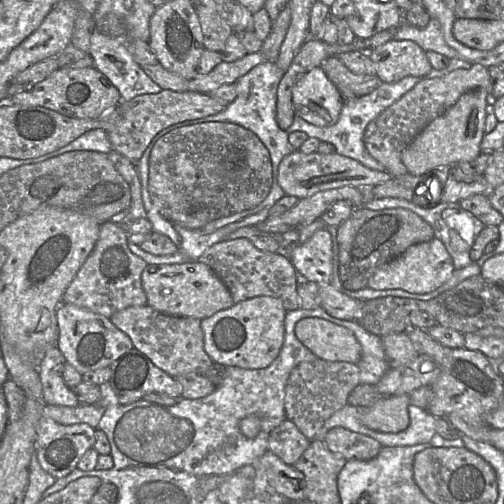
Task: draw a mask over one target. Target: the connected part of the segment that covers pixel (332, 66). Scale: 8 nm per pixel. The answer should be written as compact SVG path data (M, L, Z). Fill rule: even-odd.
M338 56L327 58L321 65L325 75L336 86L343 99L367 95L382 84L377 75L355 74Z

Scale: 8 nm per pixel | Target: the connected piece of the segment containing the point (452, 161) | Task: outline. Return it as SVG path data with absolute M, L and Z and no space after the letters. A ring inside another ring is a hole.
M476 88L464 93L453 106L428 124L403 151L402 162L407 171L413 175L422 175L437 168L450 168L458 163L474 160L481 153L480 143L485 135L484 127L488 103L490 103L490 95L483 88Z

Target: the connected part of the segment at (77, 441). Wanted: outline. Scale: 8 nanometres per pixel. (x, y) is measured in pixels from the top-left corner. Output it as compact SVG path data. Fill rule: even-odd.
M42 415L36 426L36 454L40 466L55 479L67 476L77 468L83 454L95 443L96 428L86 423L63 425Z

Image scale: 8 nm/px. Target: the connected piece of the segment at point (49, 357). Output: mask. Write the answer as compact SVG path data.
M57 346L48 348L38 365L45 404L74 407L78 399L63 379L66 359Z

